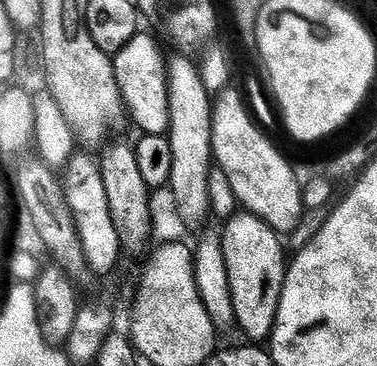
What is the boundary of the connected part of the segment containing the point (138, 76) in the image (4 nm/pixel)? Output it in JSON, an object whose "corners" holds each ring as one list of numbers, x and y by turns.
{"corners":[[139,34,114,57,116,82,122,91,127,113,139,124,147,136,166,136,170,131,170,94,168,92,168,60,162,57,162,48,150,36]]}

